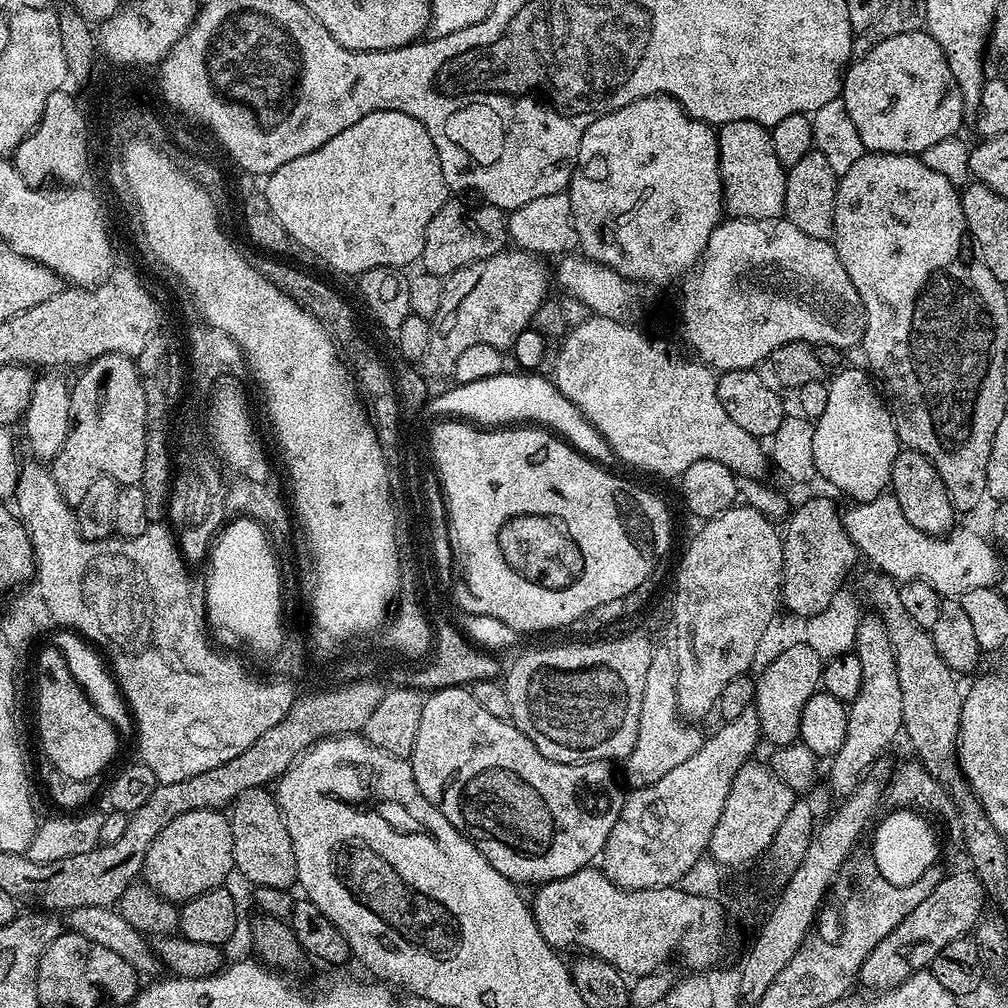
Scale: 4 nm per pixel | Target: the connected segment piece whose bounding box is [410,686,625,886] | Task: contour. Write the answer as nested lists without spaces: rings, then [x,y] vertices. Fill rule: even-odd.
[[[464,686],[440,688],[425,699],[410,763],[418,790],[476,845],[498,874],[517,886],[539,886],[589,867],[595,861],[592,859],[603,853],[604,843],[610,830],[614,830],[614,822],[620,819],[620,808],[624,805],[621,781],[618,776],[616,781],[609,761],[560,764],[546,759],[515,724],[482,710]]]

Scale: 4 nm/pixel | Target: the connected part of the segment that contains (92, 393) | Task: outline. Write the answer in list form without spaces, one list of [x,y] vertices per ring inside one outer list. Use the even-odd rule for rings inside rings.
[[[106,354],[93,360],[81,372],[84,373],[77,378],[76,384],[74,380],[70,388],[72,423],[68,426],[66,442],[62,442],[62,450],[50,464],[52,477],[62,498],[73,506],[82,502],[90,482],[94,482],[94,478],[99,476],[114,478],[121,486],[139,484],[142,478],[142,462],[146,460],[143,436],[144,406],[140,392],[145,377],[141,376],[136,368],[135,359],[122,354]]]

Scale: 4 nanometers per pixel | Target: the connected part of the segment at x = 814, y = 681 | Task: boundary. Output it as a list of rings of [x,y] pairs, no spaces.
[[[806,642],[796,644],[778,655],[772,664],[755,679],[755,709],[759,716],[761,735],[775,747],[797,741],[800,733],[802,709],[819,689],[823,681],[824,658]]]

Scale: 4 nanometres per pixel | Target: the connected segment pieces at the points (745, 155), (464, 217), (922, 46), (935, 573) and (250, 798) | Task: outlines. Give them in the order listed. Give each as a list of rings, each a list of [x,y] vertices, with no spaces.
[[[753,120],[726,122],[719,125],[716,141],[725,209],[741,220],[781,219],[784,216],[788,174],[778,162],[778,154],[774,154],[771,131]]]
[[[449,198],[442,210],[438,210],[434,218],[430,218],[430,226],[426,226],[424,245],[419,258],[423,271],[447,278],[453,276],[462,266],[485,260],[501,251],[500,239],[505,239],[505,225],[487,220],[482,209],[467,208],[460,200],[463,199]]]
[[[924,30],[886,38],[864,56],[853,59],[842,81],[842,99],[854,126],[858,126],[858,138],[862,138],[862,146],[868,152],[917,155],[924,152],[926,146],[957,135],[961,131],[960,123],[966,119],[962,94],[958,82],[954,82],[946,54]]]
[[[885,494],[876,500],[853,503],[842,515],[846,530],[856,544],[857,553],[869,560],[873,569],[897,582],[921,580],[930,582],[941,597],[959,598],[970,590],[991,588],[997,583],[996,554],[976,532],[957,527],[942,535],[931,536],[918,526],[906,522],[906,514],[898,506],[895,495]]]
[[[267,787],[242,790],[242,794],[238,794],[238,798],[230,805],[230,823],[234,842],[232,862],[237,873],[241,872],[256,888],[291,889],[297,883],[290,830],[286,830],[280,803]]]

